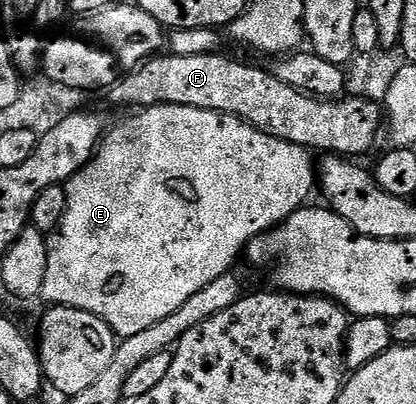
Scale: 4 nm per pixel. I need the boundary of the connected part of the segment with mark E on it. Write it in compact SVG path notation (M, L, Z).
M149 106L133 114L136 114L133 118L126 119L121 126L116 126L113 130L111 127L105 133L96 155L64 186L66 216L48 248L46 284L42 295L45 303L82 308L82 312L98 316L121 339L135 336L145 328L150 328L150 324L158 324L158 320L170 316L170 312L178 312L178 308L182 308L182 304L186 304L186 300L190 300L194 292L202 292L206 284L218 280L218 276L228 274L236 262L236 257L239 254L241 257L247 251L248 243L271 230L273 226L281 225L284 219L301 209L311 199L308 197L312 194L312 186L314 190L318 182L318 170L314 162L312 166L313 155L303 146L278 140L274 136L266 136L266 132L235 118L232 114L216 114L212 110L189 106Z

